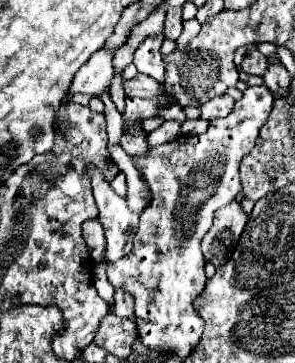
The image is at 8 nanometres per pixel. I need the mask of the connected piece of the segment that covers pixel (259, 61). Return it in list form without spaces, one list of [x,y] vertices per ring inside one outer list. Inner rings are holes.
[[[248,44],[246,46],[248,54],[246,58],[242,60],[242,70],[248,72],[248,74],[264,74],[264,66],[268,66],[266,62],[266,56],[258,50],[258,44]]]

